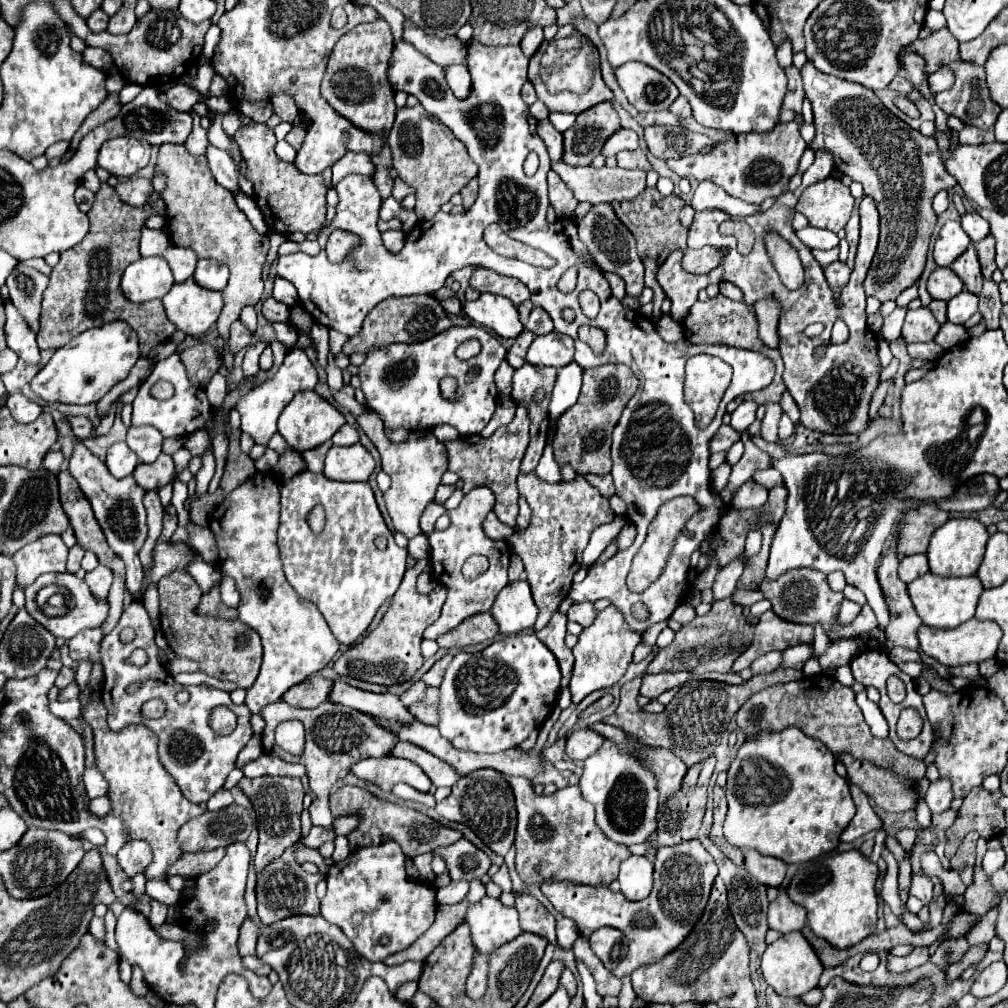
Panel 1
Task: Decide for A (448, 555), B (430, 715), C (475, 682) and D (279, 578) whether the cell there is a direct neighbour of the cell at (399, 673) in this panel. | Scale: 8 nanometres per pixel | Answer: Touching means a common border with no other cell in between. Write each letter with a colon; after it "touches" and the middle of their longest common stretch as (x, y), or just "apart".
A: touches (441, 608)
B: apart
C: apart
D: touches (337, 655)

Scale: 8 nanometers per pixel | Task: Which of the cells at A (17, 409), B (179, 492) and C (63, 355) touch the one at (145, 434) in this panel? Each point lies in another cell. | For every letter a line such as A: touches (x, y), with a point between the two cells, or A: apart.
A: apart
B: apart
C: apart

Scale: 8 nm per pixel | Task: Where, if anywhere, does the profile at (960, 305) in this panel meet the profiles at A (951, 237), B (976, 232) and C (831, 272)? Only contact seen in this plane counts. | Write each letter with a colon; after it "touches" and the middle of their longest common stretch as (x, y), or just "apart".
A: apart
B: apart
C: apart

